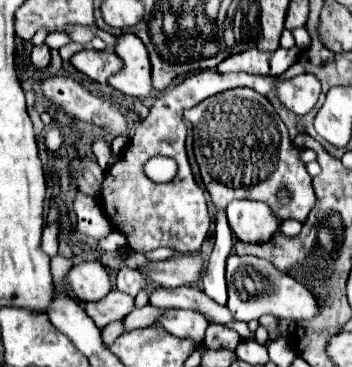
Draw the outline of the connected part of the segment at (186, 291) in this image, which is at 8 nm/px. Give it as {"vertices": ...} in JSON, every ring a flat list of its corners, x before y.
{"vertices":[[181,286,181,288,153,288,151,304,159,308,189,308,201,314,207,314,217,324,225,324,233,320,232,314,225,306,217,306,217,302,209,300,199,288,195,286]]}

